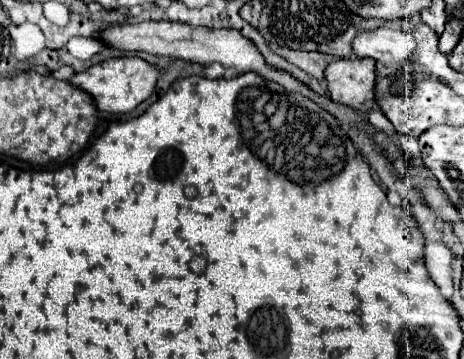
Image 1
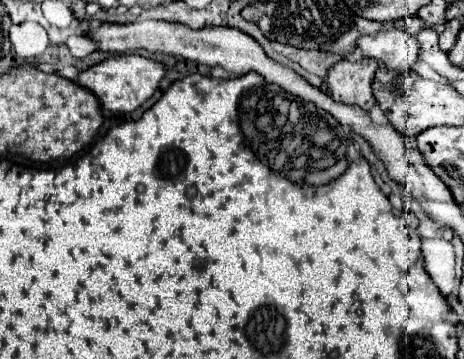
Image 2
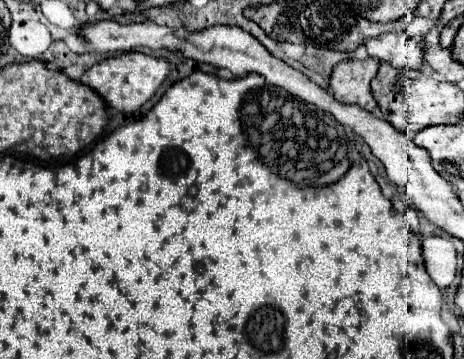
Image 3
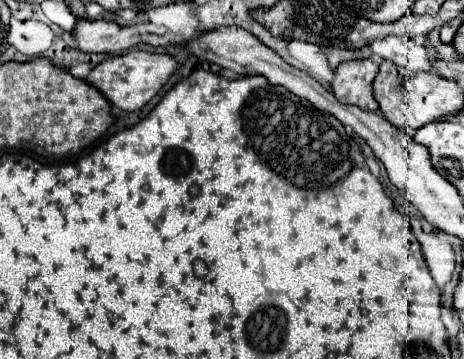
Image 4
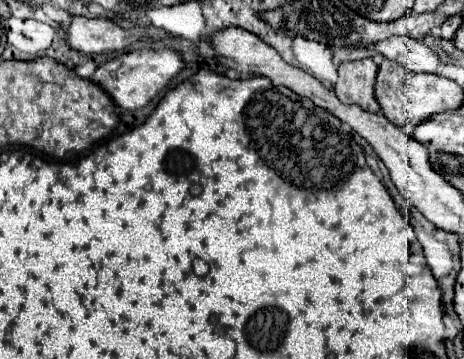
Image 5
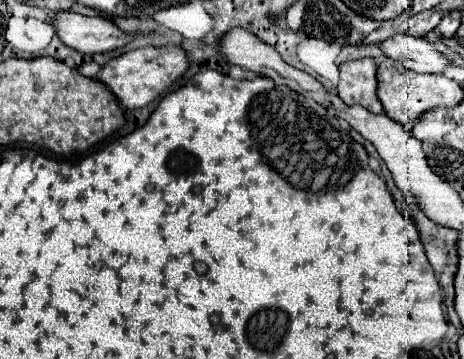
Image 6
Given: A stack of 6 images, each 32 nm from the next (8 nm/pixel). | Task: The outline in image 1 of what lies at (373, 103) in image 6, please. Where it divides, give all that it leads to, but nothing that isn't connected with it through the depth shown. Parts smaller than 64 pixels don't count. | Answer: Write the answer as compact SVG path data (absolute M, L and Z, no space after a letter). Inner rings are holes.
M372 58L334 60L324 70L332 102L368 114L374 106L376 62Z

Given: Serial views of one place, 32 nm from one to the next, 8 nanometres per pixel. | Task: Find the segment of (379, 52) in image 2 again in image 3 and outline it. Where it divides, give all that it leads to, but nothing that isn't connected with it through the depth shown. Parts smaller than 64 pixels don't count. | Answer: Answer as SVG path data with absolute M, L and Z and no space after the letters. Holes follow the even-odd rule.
M386 32L384 36L364 40L368 56L388 62L394 68L416 70L424 60L424 50L406 32Z

